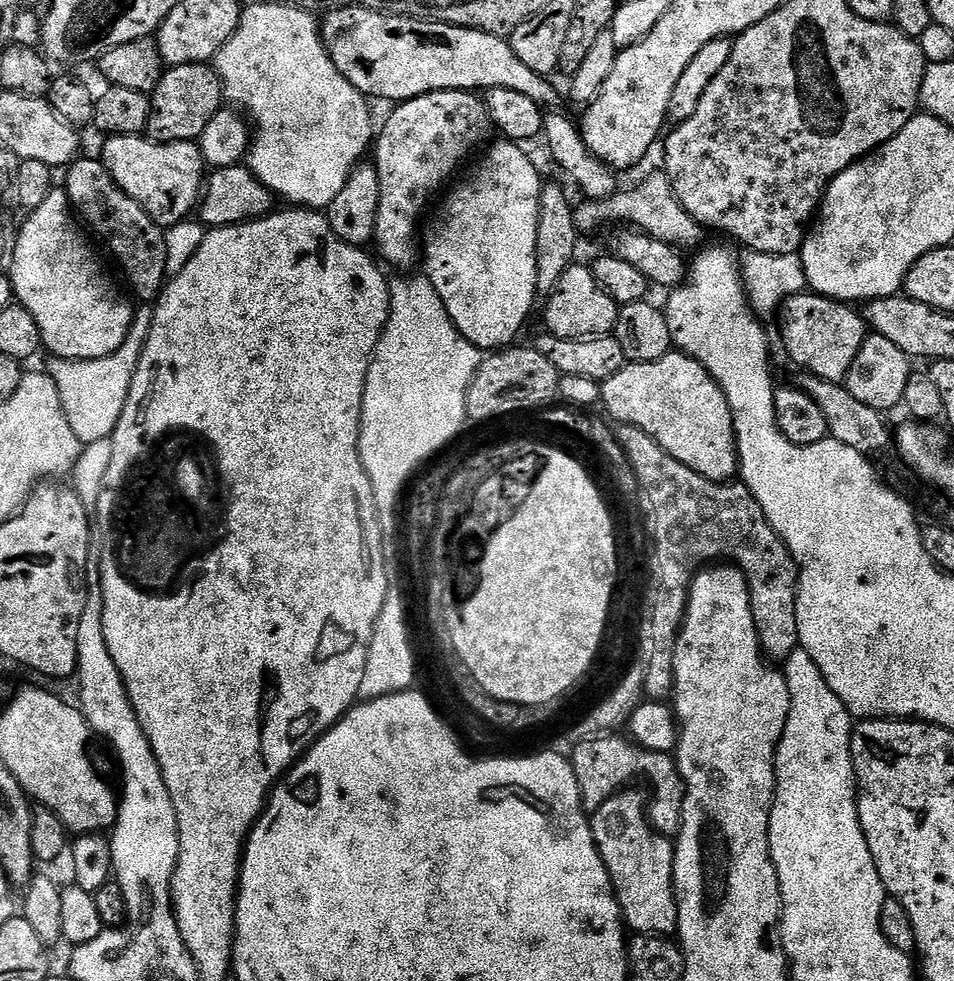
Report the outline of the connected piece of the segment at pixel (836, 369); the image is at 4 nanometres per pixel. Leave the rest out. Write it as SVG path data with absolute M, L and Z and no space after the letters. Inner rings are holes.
M815 294L790 296L784 301L778 312L780 336L789 358L804 368L800 370L835 384L847 381L850 366L854 366L858 350L862 350L862 342L870 334L863 315L852 308L855 307Z

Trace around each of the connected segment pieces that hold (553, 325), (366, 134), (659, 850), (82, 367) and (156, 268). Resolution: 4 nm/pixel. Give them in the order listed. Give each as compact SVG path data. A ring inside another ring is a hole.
M574 262L558 278L558 286L547 297L548 305L544 308L544 324L551 335L558 338L570 338L571 340L592 340L595 336L610 336L616 331L616 319L620 313L620 308L610 298L610 294L594 278L591 267L580 265L580 262Z
M259 2L256 5L247 5L240 13L238 30L234 30L234 34L228 39L226 46L222 46L222 50L218 50L214 67L220 76L220 84L224 88L225 101L229 105L235 106L241 113L246 114L254 129L254 135L251 137L246 153L246 166L255 174L258 182L262 182L262 186L269 188L273 197L280 199L281 196L282 199L289 200L292 203L289 205L299 206L304 210L326 210L330 206L330 202L334 202L334 198L338 198L338 194L342 194L342 186L346 186L356 165L367 157L364 156L367 152L369 155L374 144L374 128L372 132L372 112L368 109L369 101L357 88L350 86L350 82L340 73L338 66L334 66L324 45L324 39L320 37L320 25L317 17L312 16L315 15L311 11L300 6L295 8L292 4Z
M621 790L617 792L616 795L610 797L597 812L591 813L590 823L592 825L592 833L594 834L594 842L596 843L596 849L600 851L602 862L610 874L610 882L612 883L613 890L616 892L616 900L620 904L620 914L624 917L625 925L636 934L668 938L676 932L676 927L678 926L678 906L676 905L676 887L674 886L674 854L676 853L676 849L673 841L667 836L658 835L656 829L653 828L652 824L649 822L645 797L642 798L638 793L632 791L633 790Z
M148 306L140 307L144 308L135 309L126 342L122 342L122 346L114 350L114 354L93 360L52 358L46 365L46 371L52 377L54 386L58 386L58 398L62 398L66 422L70 422L70 430L78 434L81 445L109 439L118 422L124 418L126 398L130 394L132 379L152 325L153 309Z
M77 158L73 160L66 169L68 177L62 181L62 187L68 193L68 200L72 203L75 215L89 229L92 227L100 235L101 242L112 251L113 258L120 263L121 270L128 275L128 280L132 283L133 290L144 299L141 301L155 301L160 293L164 291L166 277L169 275L168 267L166 266L168 251L166 250L166 238L164 237L165 229L156 224L154 218L150 218L150 214L146 214L146 210L142 210L142 206L138 206L138 202L134 202L134 198L130 198L130 194L126 194L116 185L110 170L106 170L103 159L84 159Z

